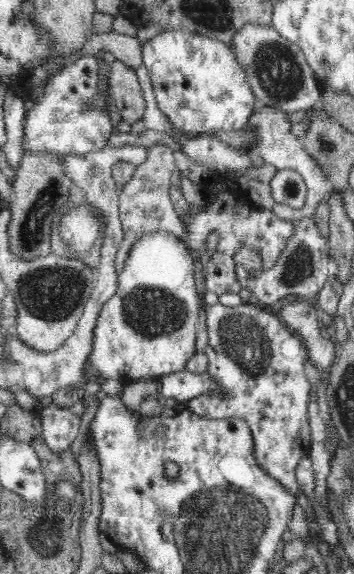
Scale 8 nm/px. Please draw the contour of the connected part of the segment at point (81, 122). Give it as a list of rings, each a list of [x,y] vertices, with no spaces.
[[[81,57],[46,78],[42,92],[23,114],[21,143],[16,150],[17,156],[23,155],[24,152],[54,152],[58,155],[82,156],[108,144],[112,128],[109,115],[103,110],[88,109],[89,99],[97,92],[98,70],[95,57]]]

